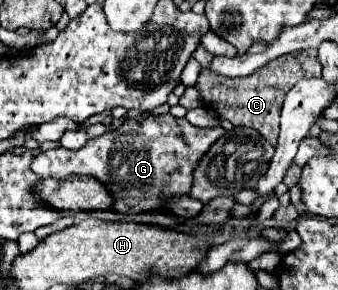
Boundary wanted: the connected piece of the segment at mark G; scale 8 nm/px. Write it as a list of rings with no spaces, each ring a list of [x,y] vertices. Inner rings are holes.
[[[170,113],[158,117],[148,115],[124,121],[118,129],[88,141],[78,151],[58,147],[40,153],[32,159],[32,171],[38,177],[54,177],[60,181],[70,175],[94,177],[112,195],[112,211],[116,213],[166,211],[168,199],[190,193],[194,169],[222,135],[226,135],[222,127],[194,127],[188,119],[176,119]]]

